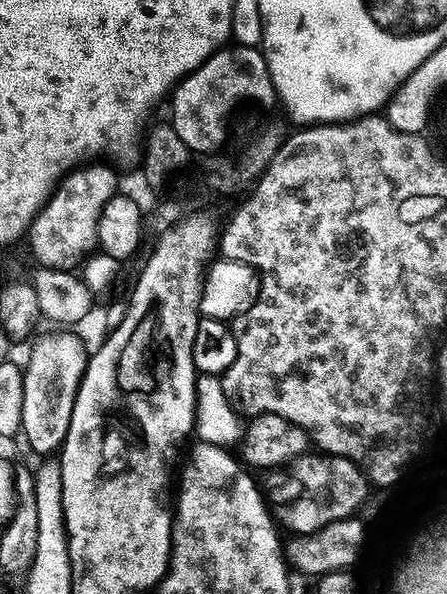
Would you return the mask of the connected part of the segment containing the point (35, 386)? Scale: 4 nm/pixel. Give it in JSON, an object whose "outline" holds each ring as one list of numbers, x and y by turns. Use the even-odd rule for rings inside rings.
{"outline":[[56,330,32,343,30,360,23,370,22,437,39,456,54,453,68,434,73,404,87,367,86,341,73,330]]}

